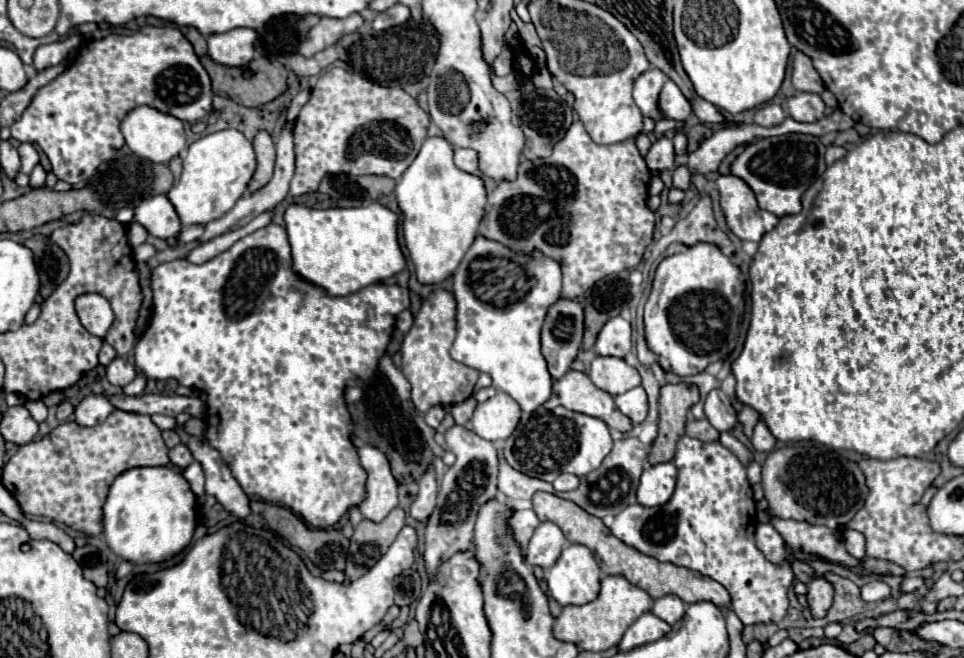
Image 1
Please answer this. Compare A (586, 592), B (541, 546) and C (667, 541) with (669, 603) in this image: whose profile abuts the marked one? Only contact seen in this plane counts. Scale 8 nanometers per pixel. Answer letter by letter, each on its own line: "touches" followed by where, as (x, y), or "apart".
A: apart
B: apart
C: apart

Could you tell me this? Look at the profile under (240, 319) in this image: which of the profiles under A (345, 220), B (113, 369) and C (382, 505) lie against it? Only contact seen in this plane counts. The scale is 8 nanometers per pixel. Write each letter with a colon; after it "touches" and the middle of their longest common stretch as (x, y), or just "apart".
A: touches (320, 285)
B: touches (134, 377)
C: touches (365, 471)

